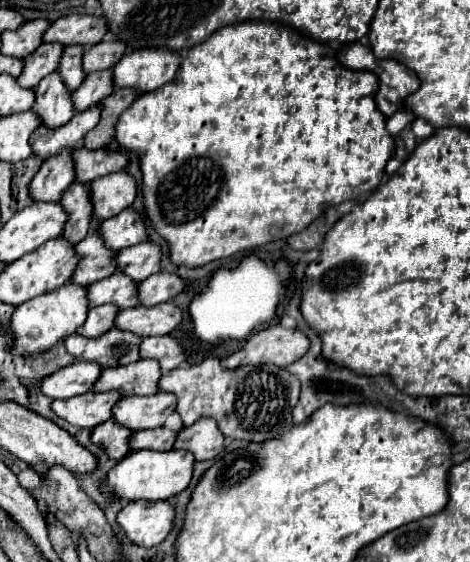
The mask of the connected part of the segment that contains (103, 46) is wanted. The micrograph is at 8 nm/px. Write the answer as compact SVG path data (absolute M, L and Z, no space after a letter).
M104 39L104 41L96 43L96 45L92 45L84 53L84 71L92 73L92 71L110 69L122 59L124 53L126 53L126 43L124 41Z

